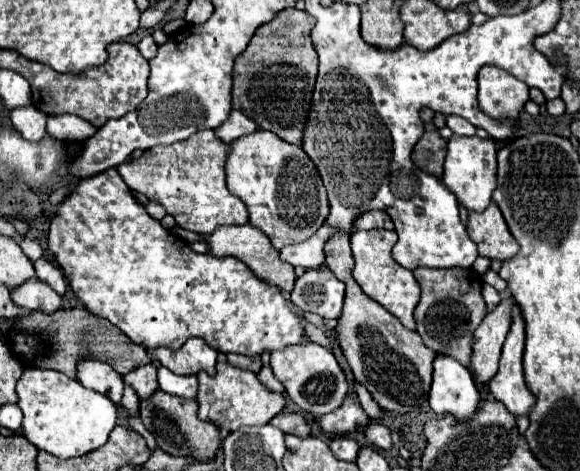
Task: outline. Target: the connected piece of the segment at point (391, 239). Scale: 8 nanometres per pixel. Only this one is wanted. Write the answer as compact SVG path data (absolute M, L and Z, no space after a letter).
M357 230L351 236L351 252L355 258L353 278L369 298L373 298L383 308L387 308L395 318L401 320L405 328L415 330L413 310L419 302L419 284L413 278L413 272L405 270L391 258L391 250L395 242L397 242L397 234L389 230Z

